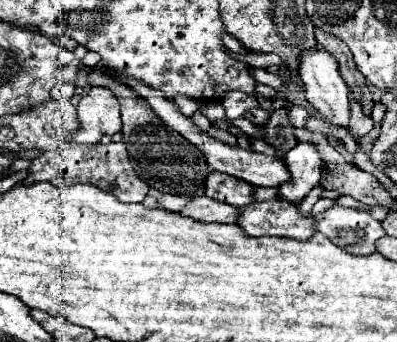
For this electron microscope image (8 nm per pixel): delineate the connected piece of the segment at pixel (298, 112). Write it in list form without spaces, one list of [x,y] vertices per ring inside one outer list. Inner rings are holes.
[[[294,105],[290,108],[290,116],[288,116],[288,118],[290,118],[290,124],[292,124],[294,128],[302,128],[302,126],[306,124],[306,118],[308,118],[308,116],[304,116],[304,108],[302,108],[302,106]]]

